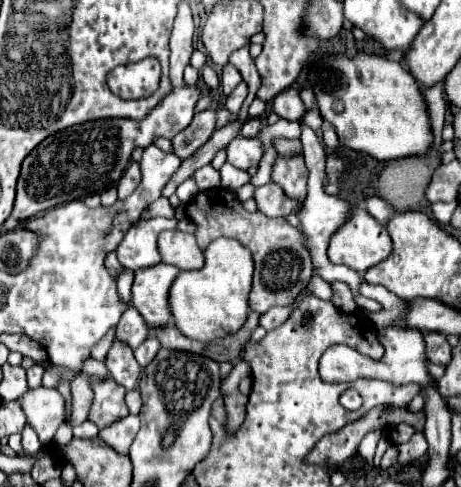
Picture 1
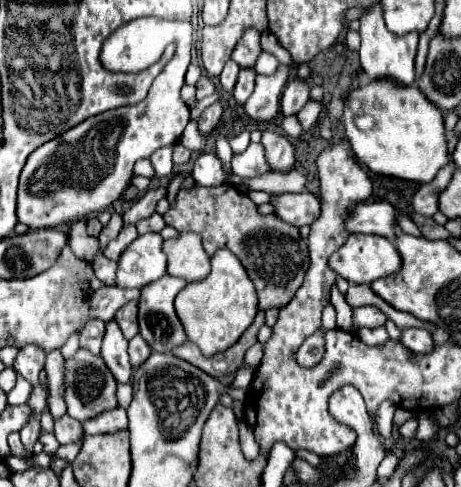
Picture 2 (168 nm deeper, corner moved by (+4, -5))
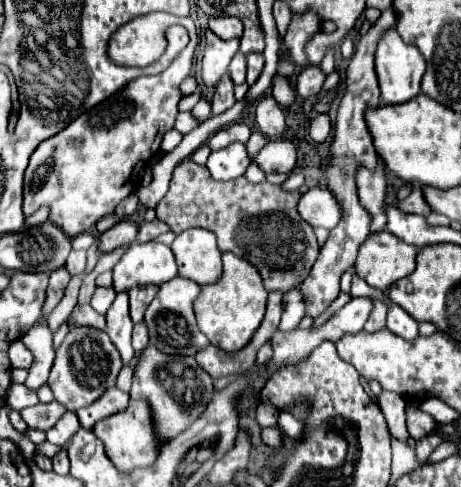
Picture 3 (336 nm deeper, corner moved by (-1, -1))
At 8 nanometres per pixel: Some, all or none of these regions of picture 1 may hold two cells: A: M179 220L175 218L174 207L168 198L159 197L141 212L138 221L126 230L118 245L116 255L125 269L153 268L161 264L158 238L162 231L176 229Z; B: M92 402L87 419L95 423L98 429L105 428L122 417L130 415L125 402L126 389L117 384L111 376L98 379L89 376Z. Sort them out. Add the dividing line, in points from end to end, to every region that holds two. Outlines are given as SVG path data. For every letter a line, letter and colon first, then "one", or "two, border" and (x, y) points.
A: two, border (174, 217), (155, 216), (145, 219), (139, 218)
B: one

